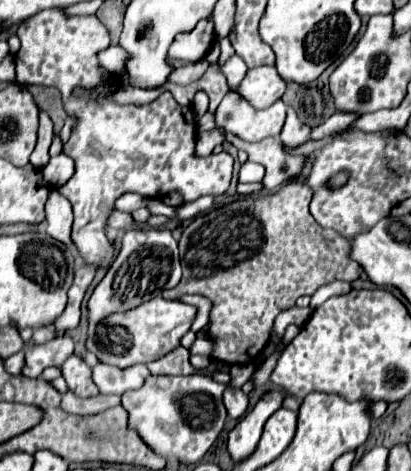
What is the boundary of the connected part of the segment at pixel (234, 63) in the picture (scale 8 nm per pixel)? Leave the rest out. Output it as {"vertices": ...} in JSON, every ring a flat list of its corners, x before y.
{"vertices":[[232,56,220,70,222,70,222,74,228,78,228,84,230,84,230,86,236,86,236,84,240,84,240,80,246,76,248,66,244,64,244,60,240,60,240,56]]}

